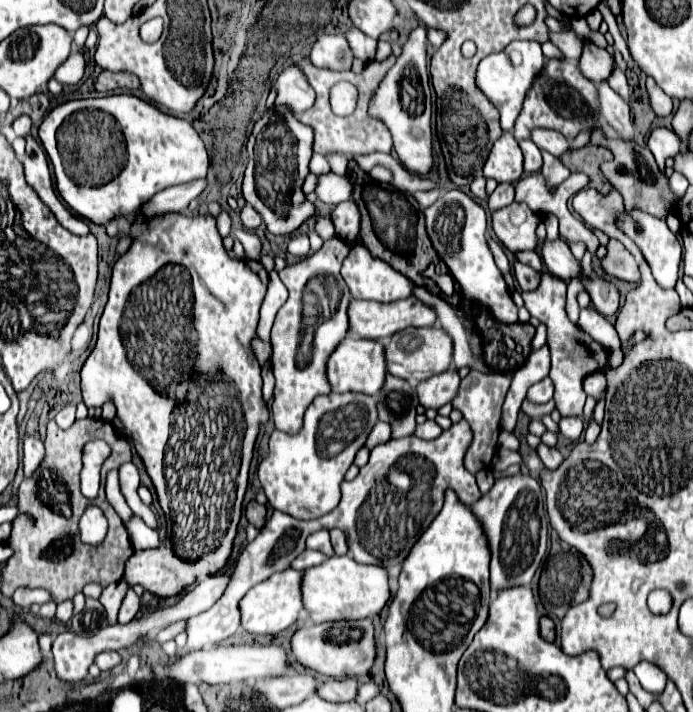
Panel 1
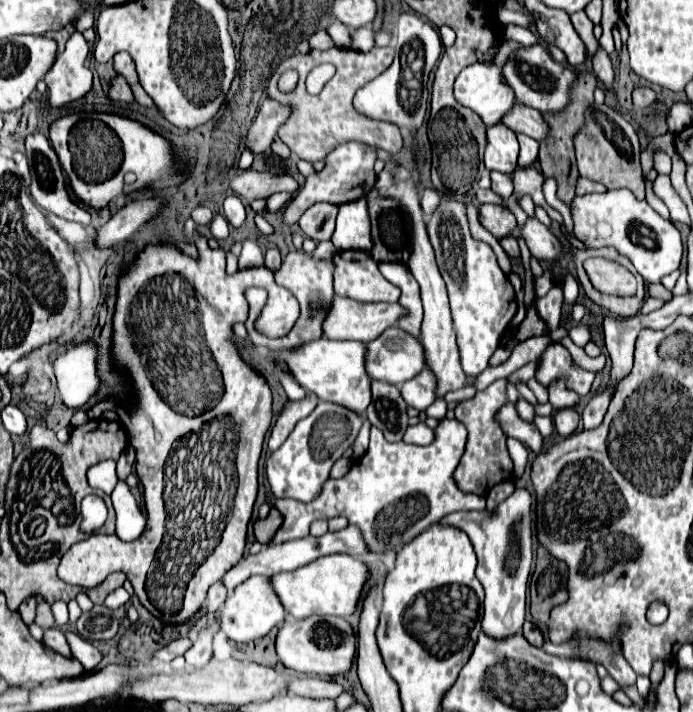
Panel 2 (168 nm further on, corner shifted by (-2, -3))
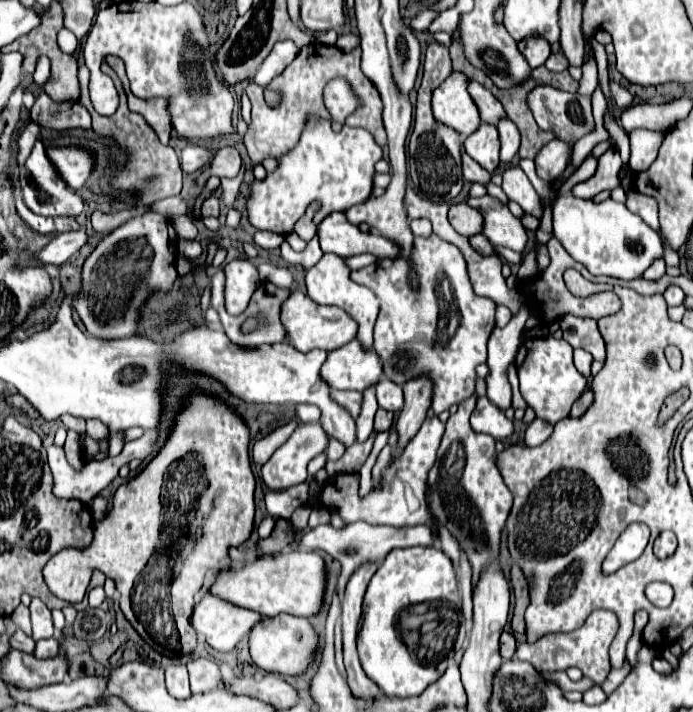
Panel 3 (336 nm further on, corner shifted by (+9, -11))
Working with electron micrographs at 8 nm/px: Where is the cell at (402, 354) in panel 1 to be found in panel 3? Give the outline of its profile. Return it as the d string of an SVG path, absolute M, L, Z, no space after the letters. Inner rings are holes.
M357 341L345 343L345 347L339 347L335 351L329 351L323 367L321 367L321 379L329 383L331 389L353 389L353 391L365 391L369 385L375 385L381 377L381 361L375 351L363 351Z

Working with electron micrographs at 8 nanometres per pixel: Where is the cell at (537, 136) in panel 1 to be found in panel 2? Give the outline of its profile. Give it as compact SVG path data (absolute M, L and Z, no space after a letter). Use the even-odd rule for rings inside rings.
M514 105L512 111L504 115L502 123L508 125L514 133L524 133L536 141L548 137L548 123L544 123L544 117L540 111L530 107Z

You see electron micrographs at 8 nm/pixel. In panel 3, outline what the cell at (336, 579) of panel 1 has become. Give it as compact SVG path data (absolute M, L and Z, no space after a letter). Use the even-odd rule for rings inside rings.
M299 549L281 551L277 555L259 555L253 561L245 561L239 569L221 571L215 575L215 583L209 587L211 595L225 599L237 607L257 611L259 615L289 613L297 617L311 617L321 609L325 591L325 563L321 555Z

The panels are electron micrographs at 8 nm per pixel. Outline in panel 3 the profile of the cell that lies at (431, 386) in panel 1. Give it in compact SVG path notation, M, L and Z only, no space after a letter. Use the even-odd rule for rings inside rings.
M381 379L377 383L377 401L381 409L387 409L391 413L399 413L403 407L403 389L401 385L389 381L389 379Z

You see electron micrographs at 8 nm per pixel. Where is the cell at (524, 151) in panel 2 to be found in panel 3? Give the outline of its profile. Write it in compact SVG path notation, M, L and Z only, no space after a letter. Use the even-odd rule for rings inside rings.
M501 119L501 121L497 121L497 129L499 129L499 137L501 137L501 161L509 163L519 151L517 125L511 123L511 119Z

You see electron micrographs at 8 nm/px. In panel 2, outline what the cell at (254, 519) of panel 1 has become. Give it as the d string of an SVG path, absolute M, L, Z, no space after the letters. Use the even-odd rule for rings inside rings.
M270 509L270 515L268 515L266 519L258 519L258 521L254 523L256 541L260 541L262 545L266 545L266 543L274 537L274 533L276 533L276 529L278 529L280 525L282 525L282 517L278 515L276 509Z

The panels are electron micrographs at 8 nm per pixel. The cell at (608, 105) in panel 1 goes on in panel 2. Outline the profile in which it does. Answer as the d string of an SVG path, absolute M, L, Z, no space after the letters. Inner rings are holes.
M600 49L592 57L592 69L594 69L594 75L598 77L602 89L614 93L614 69L612 69L612 61L604 49Z

